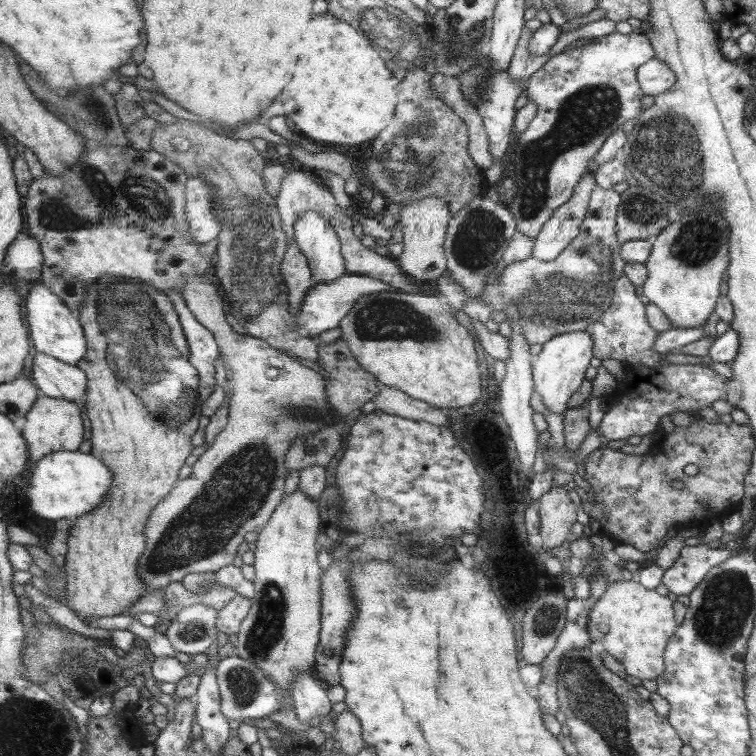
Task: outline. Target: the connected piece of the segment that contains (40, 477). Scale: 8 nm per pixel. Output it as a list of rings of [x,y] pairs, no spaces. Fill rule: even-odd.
[[[62,450],[48,454],[34,464],[26,497],[35,514],[47,520],[57,522],[67,519],[71,524],[75,524],[79,517],[99,509],[99,505],[103,504],[111,490],[111,484],[114,484],[114,475],[95,454],[85,454],[81,450],[75,452]]]

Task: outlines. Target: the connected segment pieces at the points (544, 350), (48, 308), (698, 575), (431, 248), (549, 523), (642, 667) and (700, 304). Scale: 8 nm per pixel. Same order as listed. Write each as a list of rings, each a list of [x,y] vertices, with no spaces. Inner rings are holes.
[[[586,330],[563,333],[542,344],[541,350],[530,363],[533,391],[543,400],[545,408],[555,414],[565,412],[570,397],[579,389],[585,370],[593,356],[594,340]]]
[[[39,284],[31,290],[26,305],[28,308],[27,322],[31,326],[31,338],[35,342],[36,350],[58,358],[69,365],[79,365],[79,361],[87,356],[88,340],[84,326],[80,318],[77,318],[77,311],[67,306],[66,302],[45,284]]]
[[[707,543],[684,546],[673,564],[661,570],[661,585],[676,596],[688,596],[702,581],[703,577],[725,562],[735,550],[710,548]]]
[[[429,195],[429,197],[423,197],[423,199],[409,201],[400,208],[398,227],[403,233],[403,252],[394,260],[407,277],[417,282],[423,282],[435,280],[442,276],[446,270],[443,245],[449,221],[450,210],[447,209],[447,203],[437,195]]]
[[[563,485],[551,486],[543,496],[539,497],[539,536],[540,547],[550,552],[561,546],[570,538],[571,524],[575,522],[576,507],[567,496]]]
[[[625,576],[609,582],[606,591],[590,609],[588,632],[593,647],[619,662],[634,682],[657,680],[663,676],[663,648],[675,632],[671,600],[653,590],[645,590],[637,579]]]
[[[709,206],[685,209],[679,220],[668,222],[661,232],[656,233],[644,266],[647,279],[641,285],[641,294],[657,306],[673,326],[702,326],[713,312],[721,274],[727,268],[727,224],[723,222],[722,211]]]

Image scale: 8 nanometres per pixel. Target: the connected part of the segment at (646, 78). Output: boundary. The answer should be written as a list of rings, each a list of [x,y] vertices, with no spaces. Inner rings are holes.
[[[653,57],[639,66],[637,80],[643,94],[656,97],[671,88],[671,85],[675,84],[677,76],[665,62]]]

